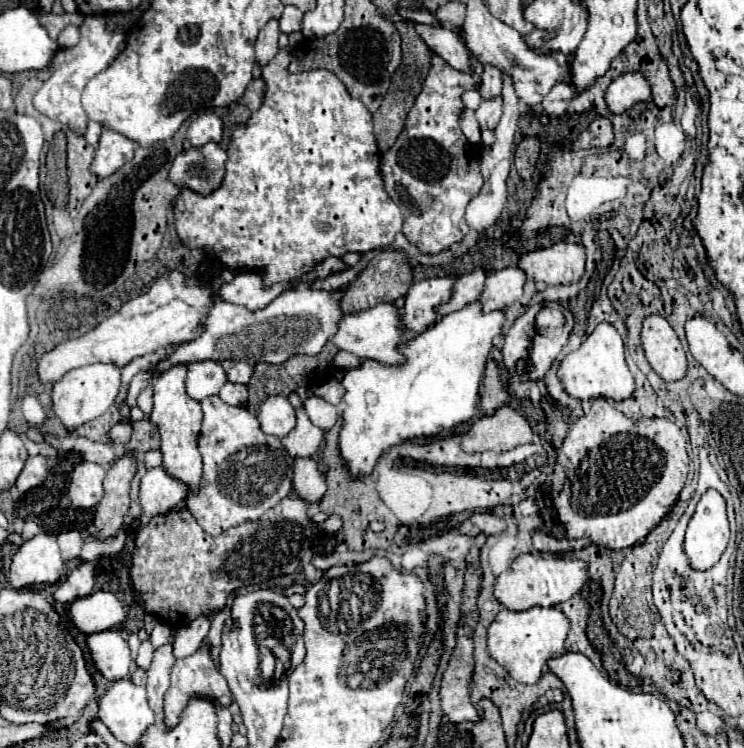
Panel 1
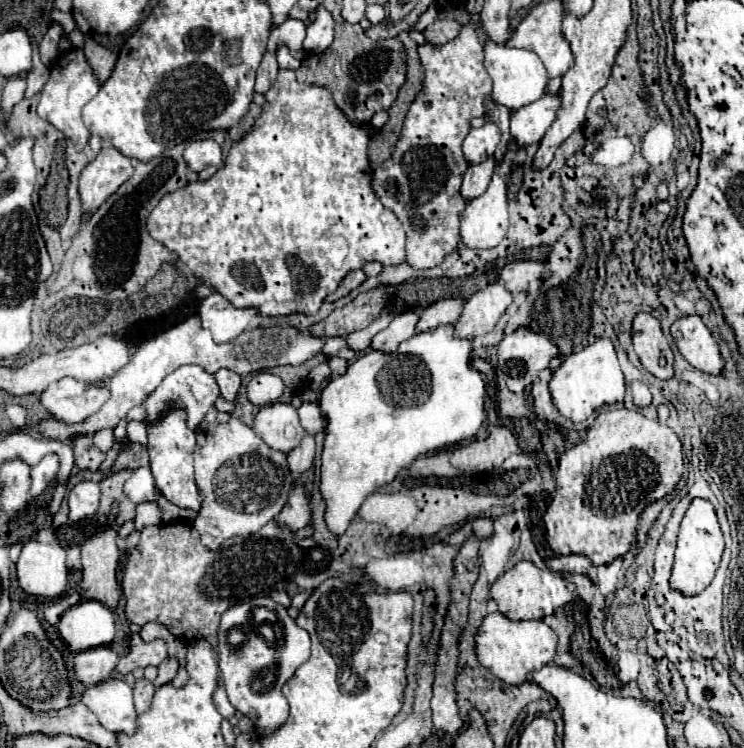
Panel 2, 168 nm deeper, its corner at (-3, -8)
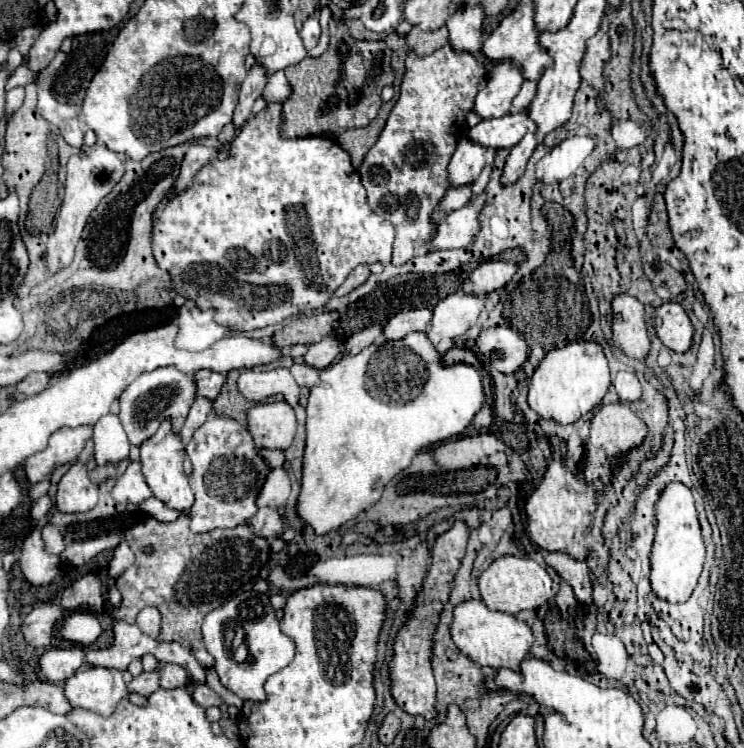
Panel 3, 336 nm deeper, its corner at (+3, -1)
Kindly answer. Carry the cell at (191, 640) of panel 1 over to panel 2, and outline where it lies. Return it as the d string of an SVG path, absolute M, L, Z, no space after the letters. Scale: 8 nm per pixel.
M167 657L167 659L159 665L159 675L157 675L157 679L155 679L155 685L169 683L169 681L175 677L177 669L179 669L179 661L177 661L175 657Z

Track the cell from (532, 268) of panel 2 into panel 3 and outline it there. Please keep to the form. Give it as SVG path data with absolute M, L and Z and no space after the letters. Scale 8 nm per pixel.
M489 260L489 262L481 262L461 284L465 294L489 294L493 290L503 288L515 274L517 266L515 264L507 264L501 260Z

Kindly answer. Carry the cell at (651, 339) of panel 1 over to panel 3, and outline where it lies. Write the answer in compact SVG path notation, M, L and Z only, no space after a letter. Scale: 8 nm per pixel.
M619 294L611 302L611 330L613 344L629 358L643 360L649 354L649 338L643 318L643 304L629 296Z

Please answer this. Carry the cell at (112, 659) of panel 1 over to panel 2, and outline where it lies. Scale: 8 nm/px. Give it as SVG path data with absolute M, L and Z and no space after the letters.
M93 647L75 655L75 675L85 685L97 685L115 675L119 655L109 647Z

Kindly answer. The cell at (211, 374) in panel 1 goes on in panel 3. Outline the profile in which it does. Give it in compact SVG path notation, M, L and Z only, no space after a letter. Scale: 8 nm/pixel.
M173 366L159 368L155 372L141 374L135 382L131 382L123 390L123 394L119 396L119 406L121 406L119 420L125 428L129 442L135 446L141 446L147 438L155 434L161 420L169 420L173 426L173 432L179 434L193 400L195 400L195 382L191 374L183 374Z

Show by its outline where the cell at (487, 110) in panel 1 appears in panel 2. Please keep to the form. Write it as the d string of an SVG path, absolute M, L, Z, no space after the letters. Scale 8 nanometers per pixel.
M487 121L479 129L471 129L463 141L463 153L469 163L481 163L495 153L501 141L501 131L493 121Z

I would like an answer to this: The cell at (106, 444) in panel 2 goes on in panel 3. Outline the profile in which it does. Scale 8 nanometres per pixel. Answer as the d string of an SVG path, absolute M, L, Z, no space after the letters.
M85 448L81 460L75 460L75 464L59 480L55 496L55 506L59 512L79 514L97 504L97 486L87 476L87 462L91 456L93 454Z

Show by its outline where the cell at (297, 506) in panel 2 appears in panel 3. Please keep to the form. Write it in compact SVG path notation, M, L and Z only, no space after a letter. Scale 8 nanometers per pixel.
M259 510L251 520L249 526L253 528L253 532L261 538L281 538L283 534L283 522L281 522L281 514L277 510Z

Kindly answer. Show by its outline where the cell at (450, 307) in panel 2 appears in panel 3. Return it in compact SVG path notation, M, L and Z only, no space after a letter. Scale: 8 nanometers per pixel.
M415 308L415 310L401 310L393 318L387 320L383 326L383 336L387 340L401 340L411 332L423 332L431 322L429 308Z

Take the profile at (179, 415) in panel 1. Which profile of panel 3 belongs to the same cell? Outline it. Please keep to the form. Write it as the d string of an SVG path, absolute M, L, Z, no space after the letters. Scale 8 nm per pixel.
M161 422L159 430L147 442L141 444L141 472L153 496L159 498L169 508L187 512L193 506L193 492L189 488L187 476L183 470L183 458L185 458L185 450L183 450L181 438L171 432L169 422Z

